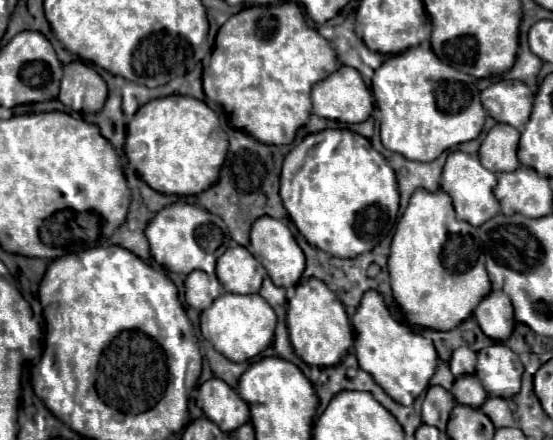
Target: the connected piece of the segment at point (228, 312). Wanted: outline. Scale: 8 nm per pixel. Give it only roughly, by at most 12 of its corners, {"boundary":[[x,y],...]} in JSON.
{"boundary":[[226,292],[200,314],[202,336],[232,362],[274,338],[260,294]]}

